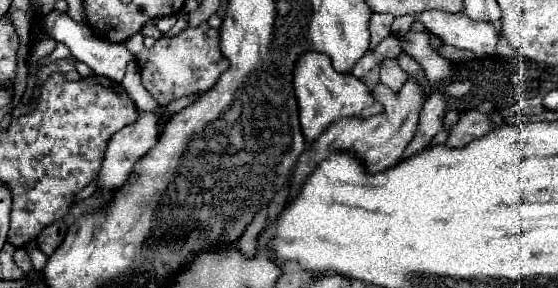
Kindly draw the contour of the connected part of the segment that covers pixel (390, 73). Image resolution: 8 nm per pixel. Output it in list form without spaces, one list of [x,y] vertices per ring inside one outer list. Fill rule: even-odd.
[[[385,60],[381,64],[381,82],[393,90],[399,90],[407,82],[407,74],[399,68],[397,60]]]

